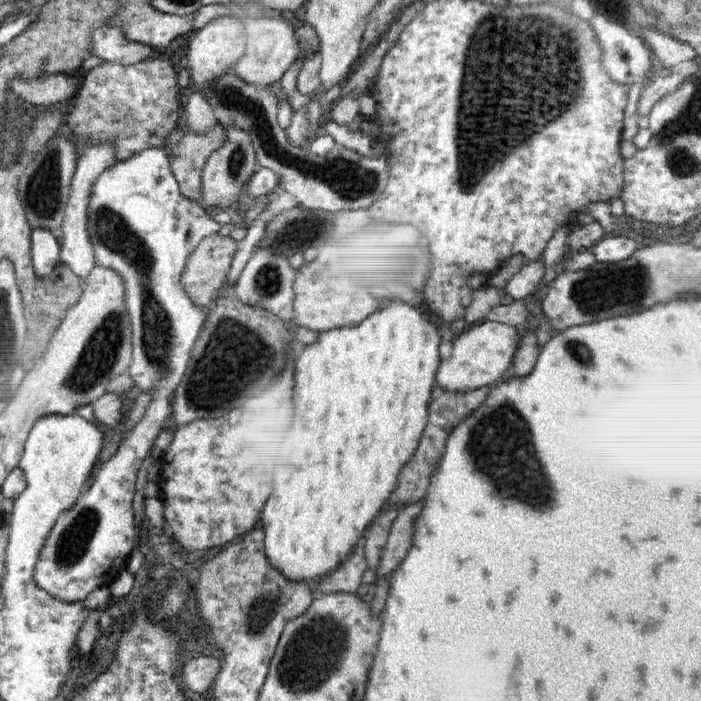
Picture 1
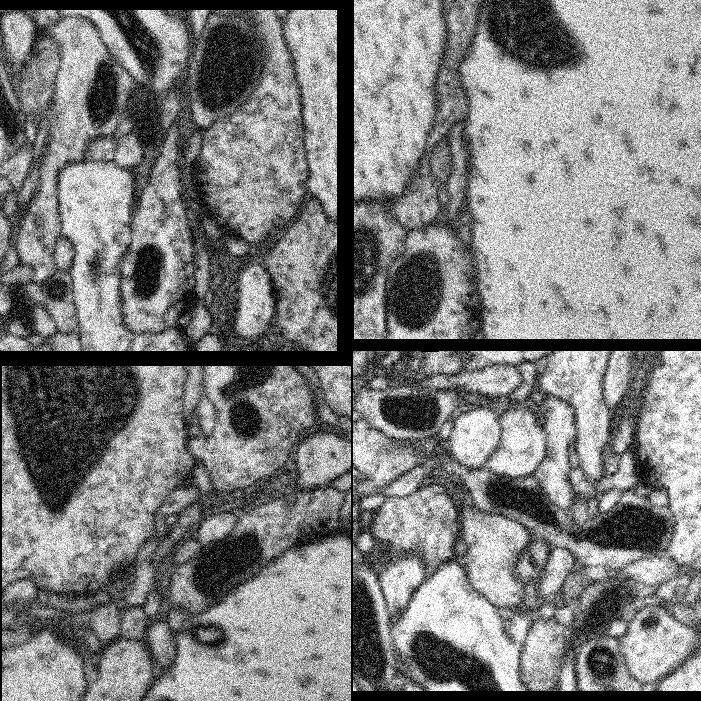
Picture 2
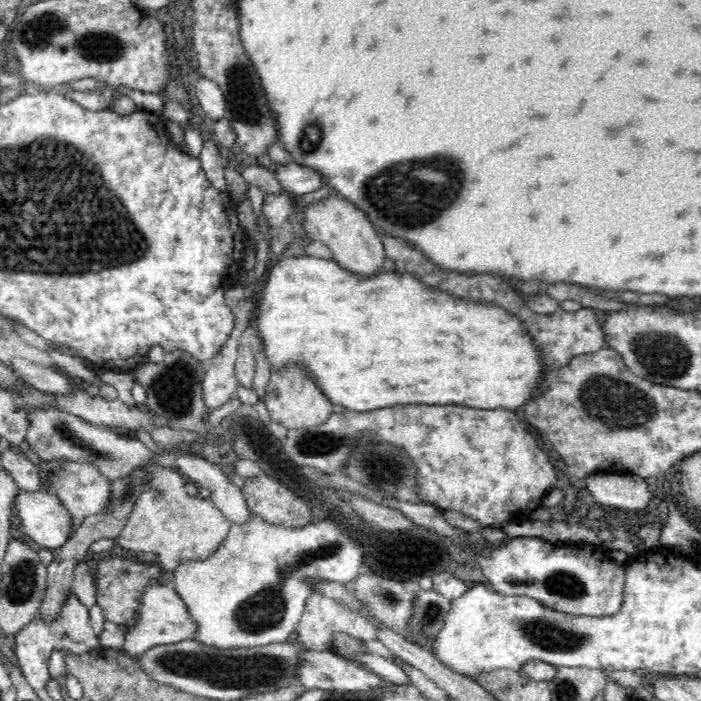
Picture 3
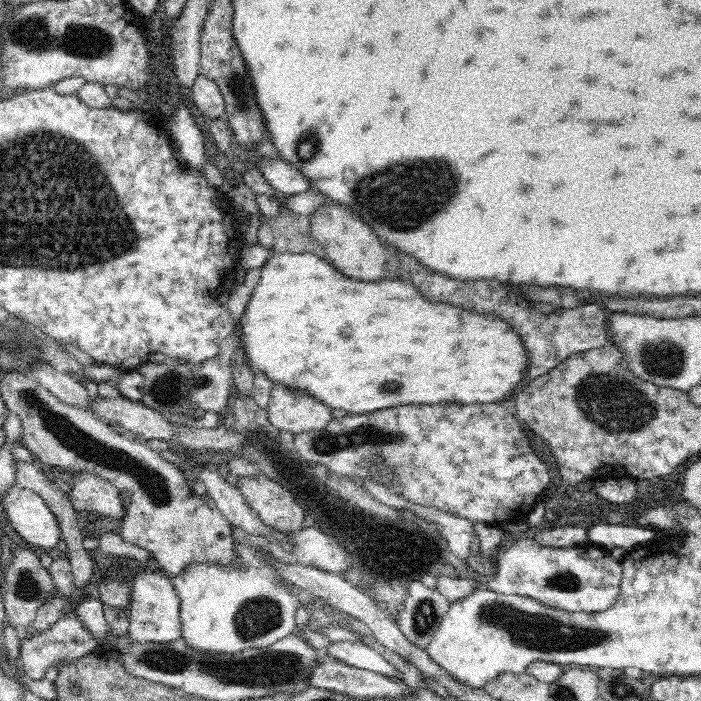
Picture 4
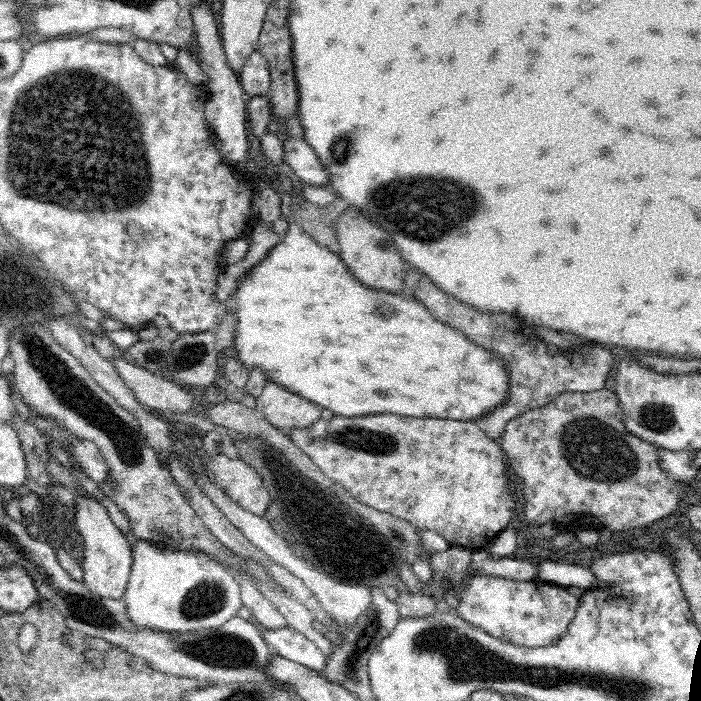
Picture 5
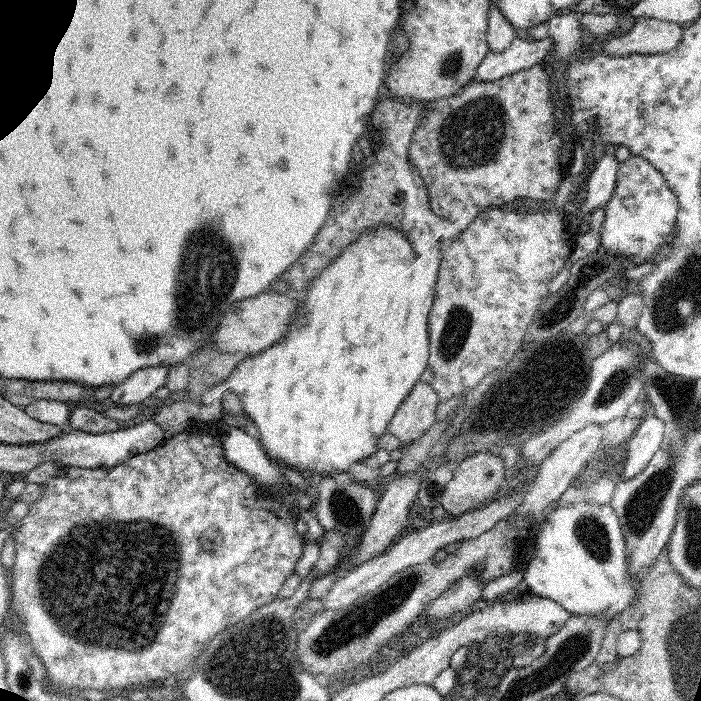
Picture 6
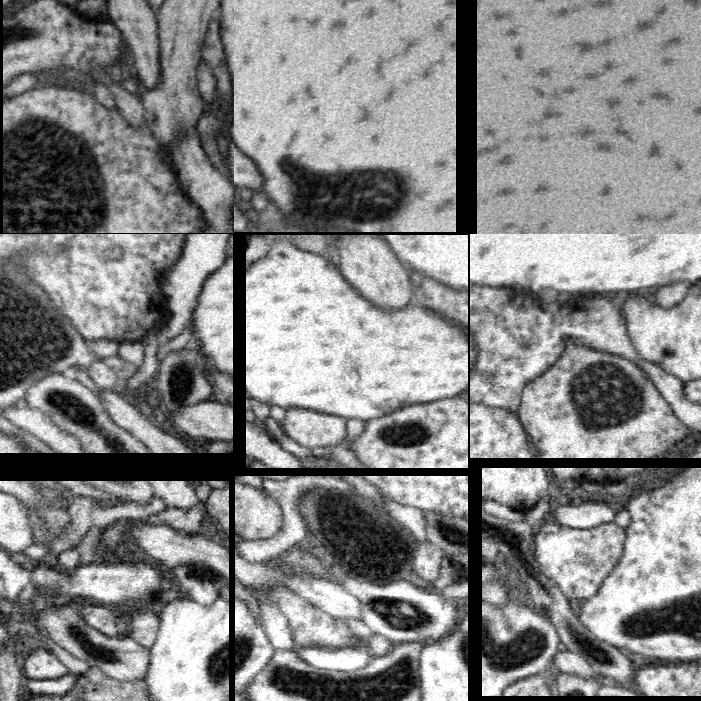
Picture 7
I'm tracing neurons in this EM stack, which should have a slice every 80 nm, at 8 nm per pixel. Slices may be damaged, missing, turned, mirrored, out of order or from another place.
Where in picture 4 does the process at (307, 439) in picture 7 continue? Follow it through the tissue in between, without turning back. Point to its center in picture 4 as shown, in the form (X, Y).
(289, 411)

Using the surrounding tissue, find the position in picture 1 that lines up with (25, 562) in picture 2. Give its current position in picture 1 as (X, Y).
(425, 214)

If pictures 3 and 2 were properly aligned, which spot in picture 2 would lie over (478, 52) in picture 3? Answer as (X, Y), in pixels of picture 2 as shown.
(672, 51)

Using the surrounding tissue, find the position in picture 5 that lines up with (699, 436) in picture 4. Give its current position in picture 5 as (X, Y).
(677, 499)

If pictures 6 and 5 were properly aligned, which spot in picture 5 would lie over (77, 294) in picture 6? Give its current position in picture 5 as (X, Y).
(376, 82)

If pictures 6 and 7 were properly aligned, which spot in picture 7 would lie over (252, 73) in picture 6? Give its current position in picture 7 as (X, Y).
(601, 175)

